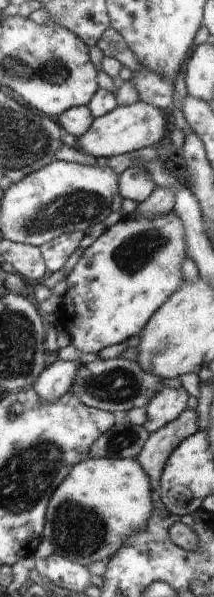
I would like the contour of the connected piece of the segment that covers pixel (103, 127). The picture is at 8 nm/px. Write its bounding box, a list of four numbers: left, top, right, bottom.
[75,101,170,160]

